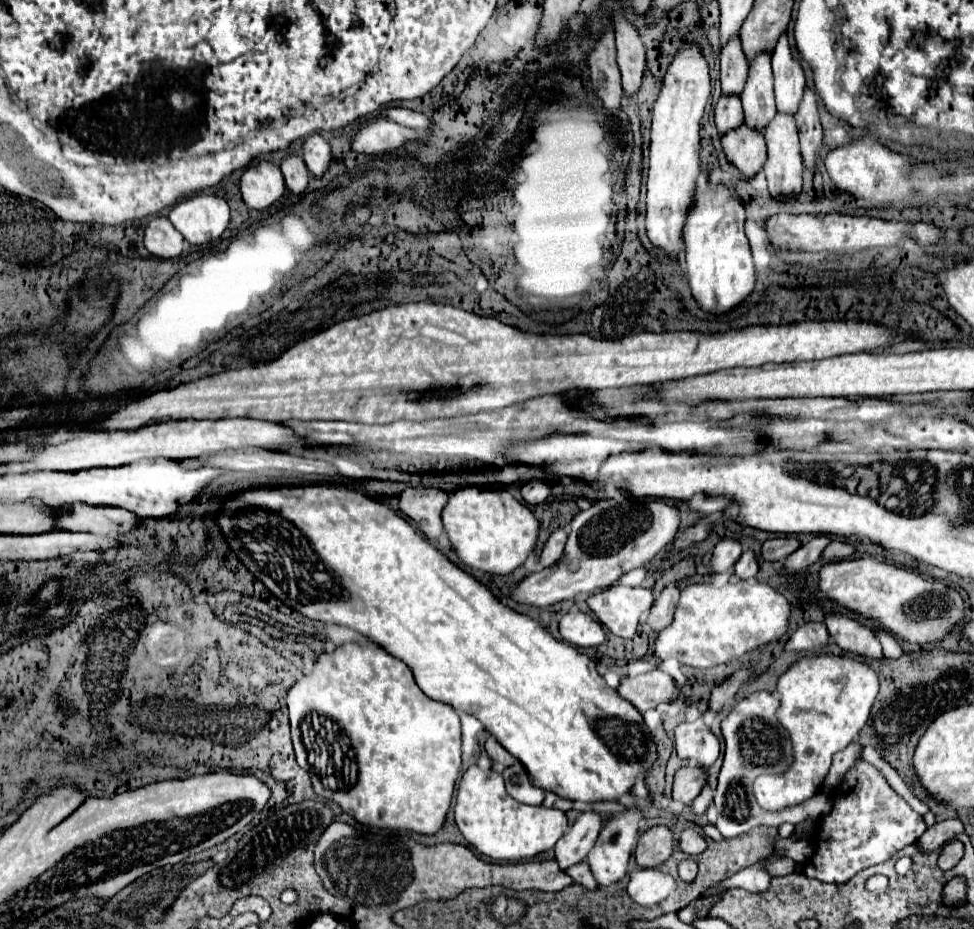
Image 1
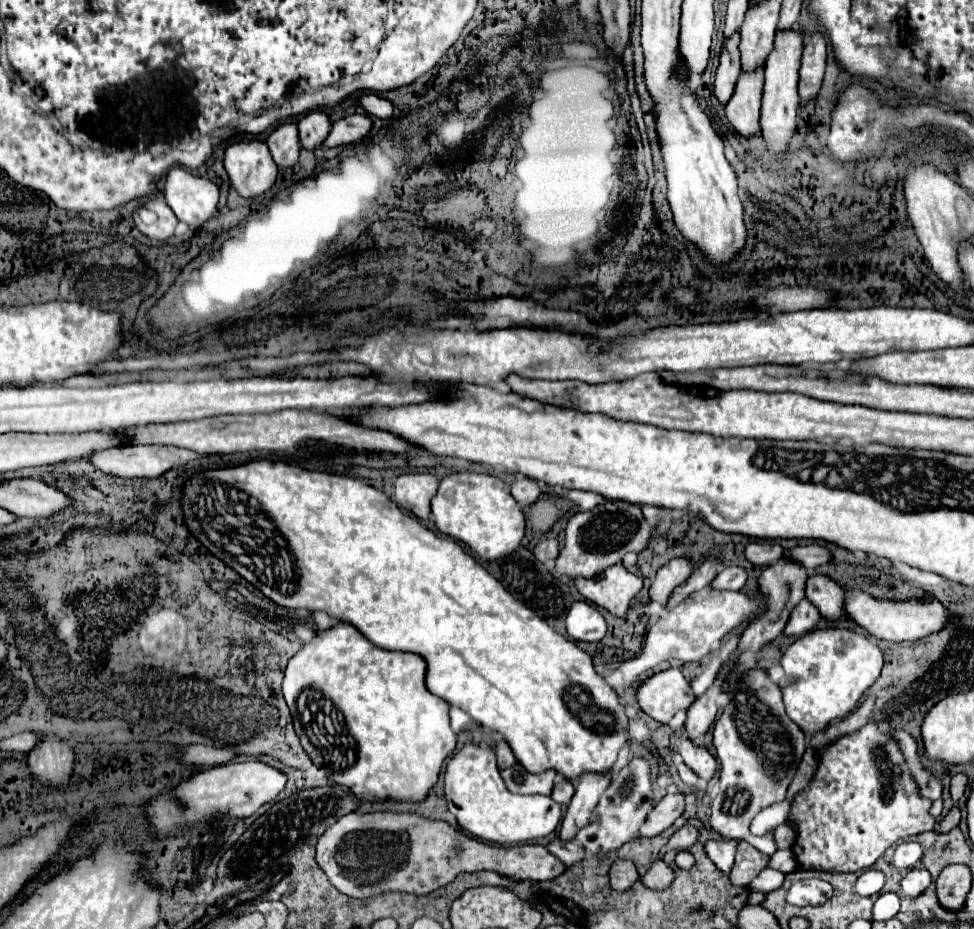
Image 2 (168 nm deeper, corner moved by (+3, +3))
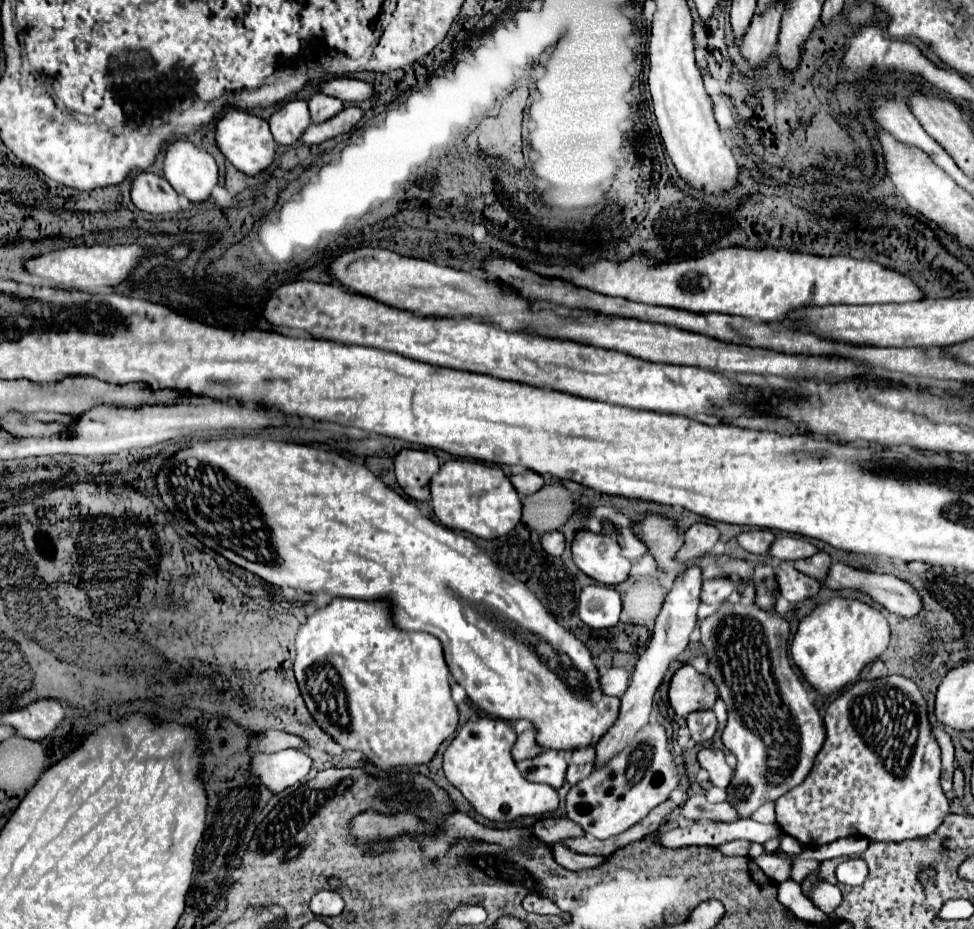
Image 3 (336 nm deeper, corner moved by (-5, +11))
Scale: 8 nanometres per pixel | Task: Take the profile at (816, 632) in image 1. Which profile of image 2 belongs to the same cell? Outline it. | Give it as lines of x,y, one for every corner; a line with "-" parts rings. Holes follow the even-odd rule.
802,598
802,600
792,608
792,612
790,612
788,624
786,624
786,628
784,628
784,636
794,636
794,638
804,636
806,632
814,630
814,626
818,624
818,620
820,620
818,608
816,608
810,600

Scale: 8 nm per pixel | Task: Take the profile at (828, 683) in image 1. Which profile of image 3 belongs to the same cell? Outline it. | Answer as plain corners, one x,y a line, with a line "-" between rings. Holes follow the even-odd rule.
832,598
814,608
814,612
800,622
790,654
806,682
818,690
822,698
828,698
848,684
854,684
860,678
860,672
884,654
888,642
890,628
878,610
862,604
860,600

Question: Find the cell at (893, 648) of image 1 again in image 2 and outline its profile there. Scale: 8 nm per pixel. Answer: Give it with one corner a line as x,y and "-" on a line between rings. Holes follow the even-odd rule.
848,590
846,592
844,610
862,628
866,628
874,638
892,640
892,642
918,640
918,638
930,636
932,632
938,632
940,628
944,628
944,624
950,620
950,614
944,610
944,606
938,600
930,600
930,598
926,598
926,600
920,600
920,598
908,598
908,600
880,598
878,600
862,590

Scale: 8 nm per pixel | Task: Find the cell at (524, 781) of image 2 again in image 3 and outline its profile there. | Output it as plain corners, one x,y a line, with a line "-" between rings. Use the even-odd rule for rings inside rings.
542,750
538,756
518,762
518,770
526,780
548,784
558,790
564,784
564,776
566,776
564,752

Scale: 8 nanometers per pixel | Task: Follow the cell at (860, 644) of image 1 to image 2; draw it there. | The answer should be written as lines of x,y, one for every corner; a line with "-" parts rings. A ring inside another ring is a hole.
810,574
806,580
806,598
816,604
820,614
828,620
840,620
844,612
844,590
824,574

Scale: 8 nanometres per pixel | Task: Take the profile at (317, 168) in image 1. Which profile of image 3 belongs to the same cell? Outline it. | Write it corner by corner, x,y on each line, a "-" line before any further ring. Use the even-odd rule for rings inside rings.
314,94
308,100
308,108
310,108
312,122
322,122
322,120
330,120
332,116
336,116
344,108
344,104
342,104
342,100
334,98
334,96

